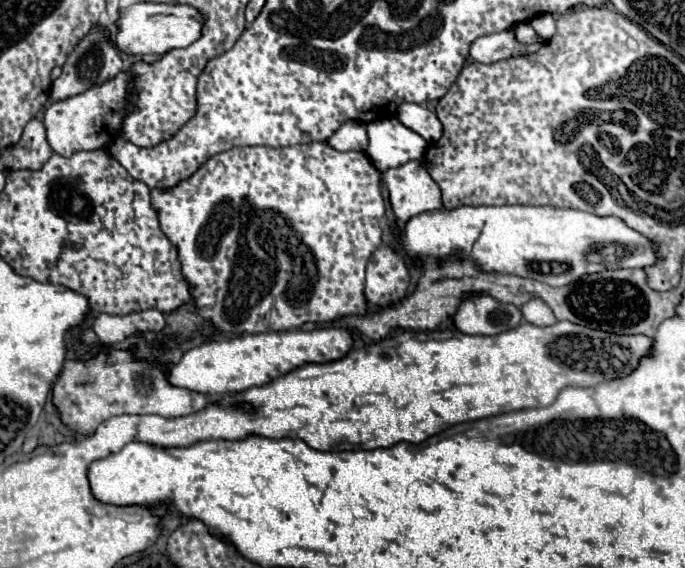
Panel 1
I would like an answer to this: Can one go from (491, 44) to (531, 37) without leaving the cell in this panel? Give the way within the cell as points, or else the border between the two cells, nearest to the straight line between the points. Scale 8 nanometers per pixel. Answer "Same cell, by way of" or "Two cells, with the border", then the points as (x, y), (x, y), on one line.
Two cells, with the border (513, 28), (516, 41), (518, 41), (518, 43), (521, 43), (522, 45), (526, 45)

